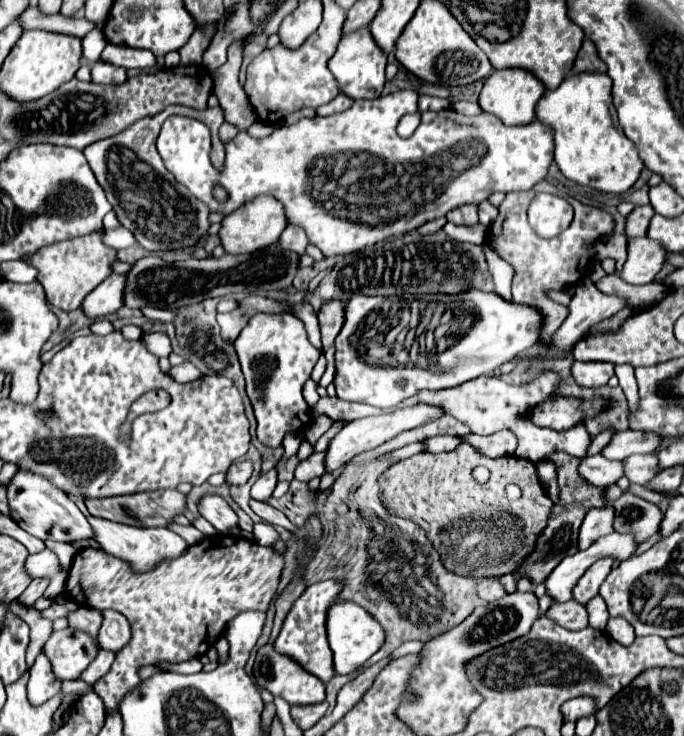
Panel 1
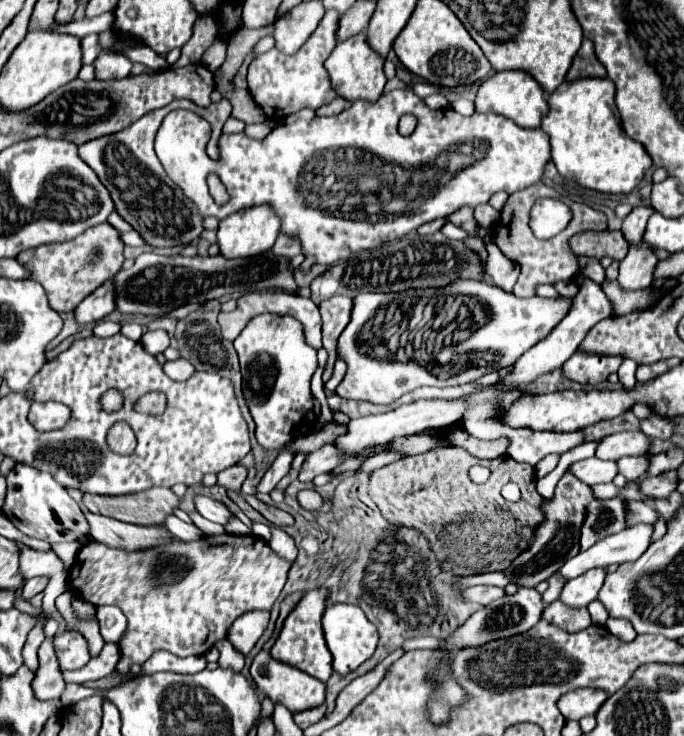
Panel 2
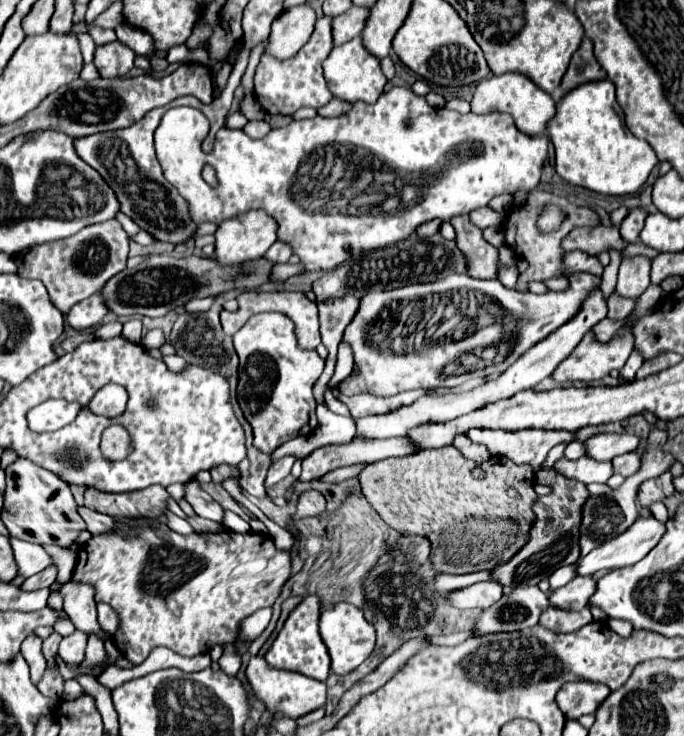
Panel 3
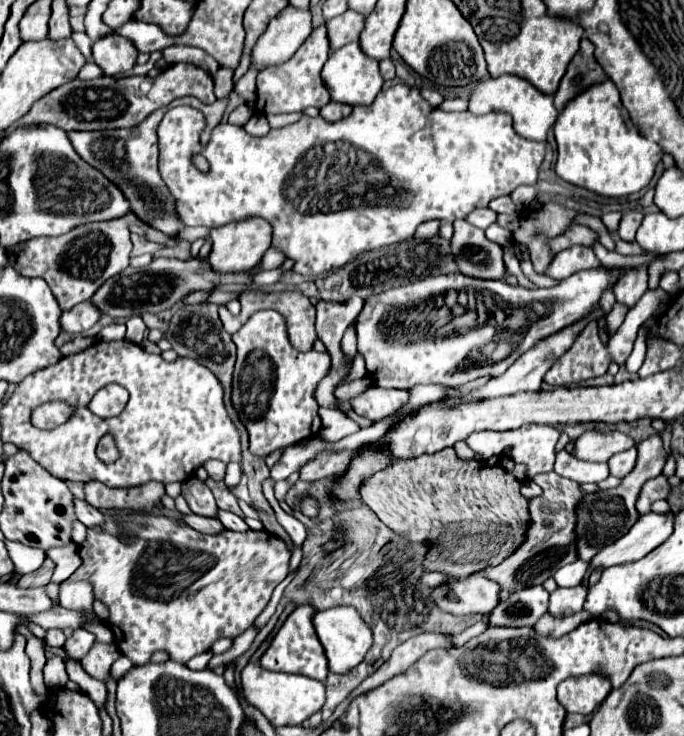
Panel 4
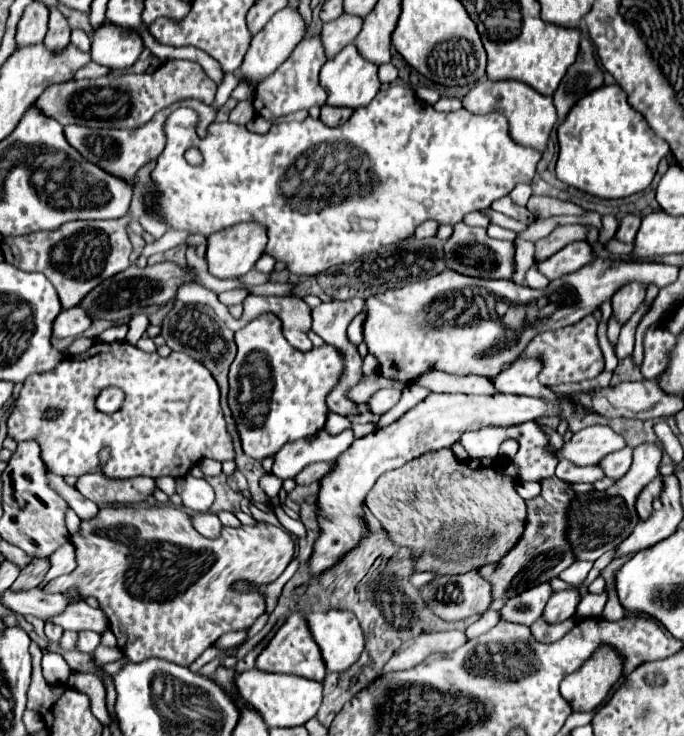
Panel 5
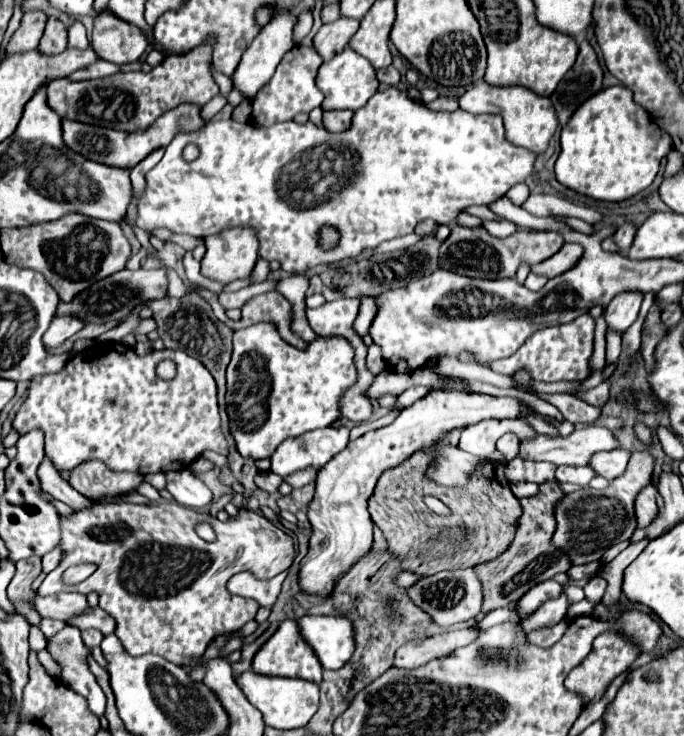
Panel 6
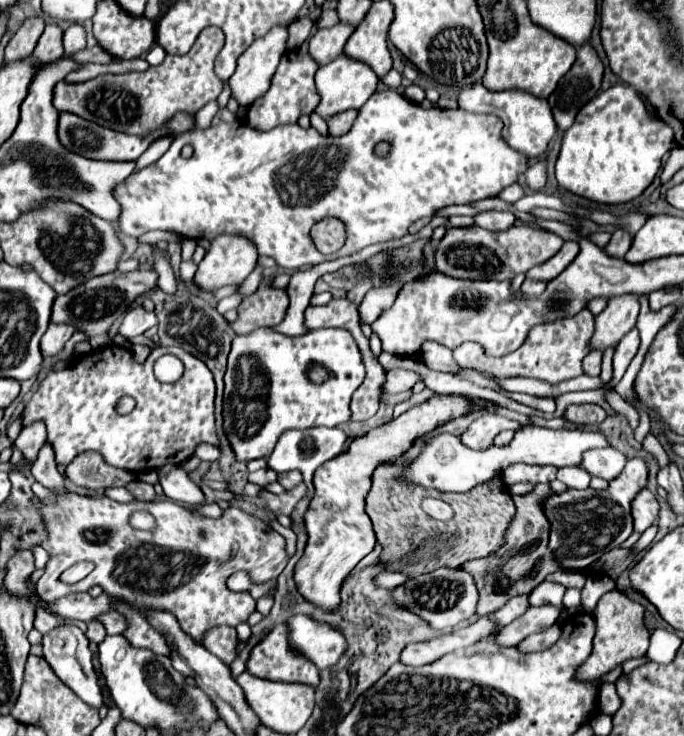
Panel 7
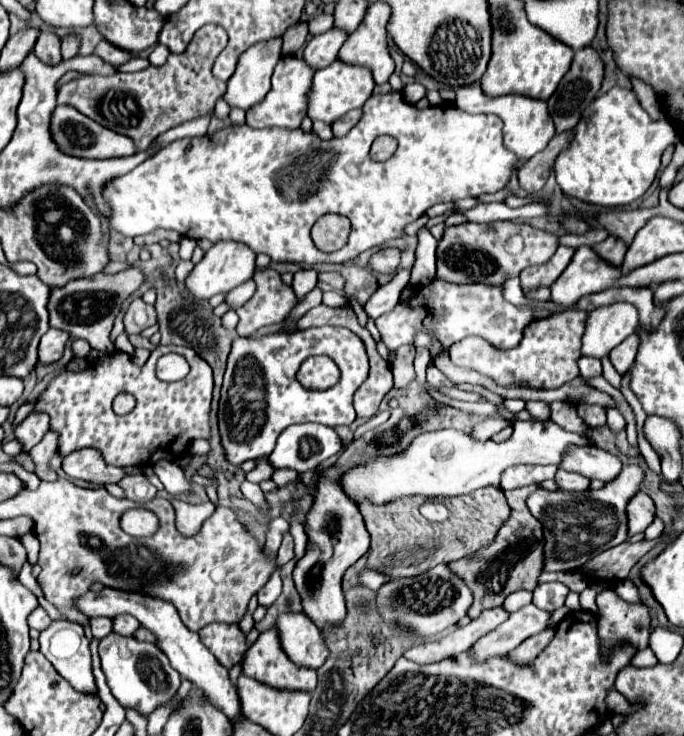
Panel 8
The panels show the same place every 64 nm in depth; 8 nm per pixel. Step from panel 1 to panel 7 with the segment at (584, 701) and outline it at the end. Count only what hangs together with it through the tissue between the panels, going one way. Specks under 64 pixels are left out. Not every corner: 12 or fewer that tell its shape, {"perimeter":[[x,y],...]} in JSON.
{"perimeter":[[618,590],[600,598],[594,650],[576,680],[598,682],[648,650],[644,608]]}

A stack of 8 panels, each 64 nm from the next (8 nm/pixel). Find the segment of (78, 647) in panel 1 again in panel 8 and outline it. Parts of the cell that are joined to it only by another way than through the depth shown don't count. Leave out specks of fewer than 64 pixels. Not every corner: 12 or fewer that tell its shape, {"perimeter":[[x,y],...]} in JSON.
{"perimeter":[[92,618],[92,636],[100,640],[112,632],[110,618]]}

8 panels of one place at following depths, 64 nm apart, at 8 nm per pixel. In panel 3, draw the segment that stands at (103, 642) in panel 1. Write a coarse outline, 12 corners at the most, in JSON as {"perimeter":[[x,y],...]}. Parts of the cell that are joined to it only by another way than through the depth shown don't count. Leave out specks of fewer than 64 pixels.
{"perimeter":[[98,604],[98,624],[110,638],[116,634],[116,612]]}

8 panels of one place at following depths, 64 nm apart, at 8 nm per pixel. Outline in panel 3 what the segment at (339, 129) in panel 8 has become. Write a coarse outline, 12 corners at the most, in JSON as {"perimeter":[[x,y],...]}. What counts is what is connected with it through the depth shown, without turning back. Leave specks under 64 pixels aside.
{"perimeter":[[334,98],[318,110],[320,116],[334,118],[352,108],[350,102]]}

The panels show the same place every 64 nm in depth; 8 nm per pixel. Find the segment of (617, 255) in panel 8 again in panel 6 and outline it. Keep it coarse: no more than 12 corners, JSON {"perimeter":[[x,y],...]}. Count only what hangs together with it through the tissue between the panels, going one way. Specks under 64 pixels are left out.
{"perimeter":[[632,222],[622,224],[614,232],[614,242],[622,252],[628,252],[636,226]]}

